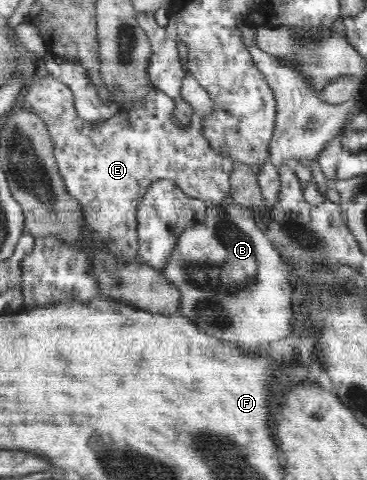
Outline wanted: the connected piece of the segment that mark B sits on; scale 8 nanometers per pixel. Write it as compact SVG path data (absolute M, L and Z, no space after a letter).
M227 203L220 208L218 211L209 209L204 223L181 233L163 274L181 292L180 315L189 318L211 337L230 341L253 357L250 353L259 351L263 345L285 339L293 333L293 289L278 249L255 225L253 209Z

